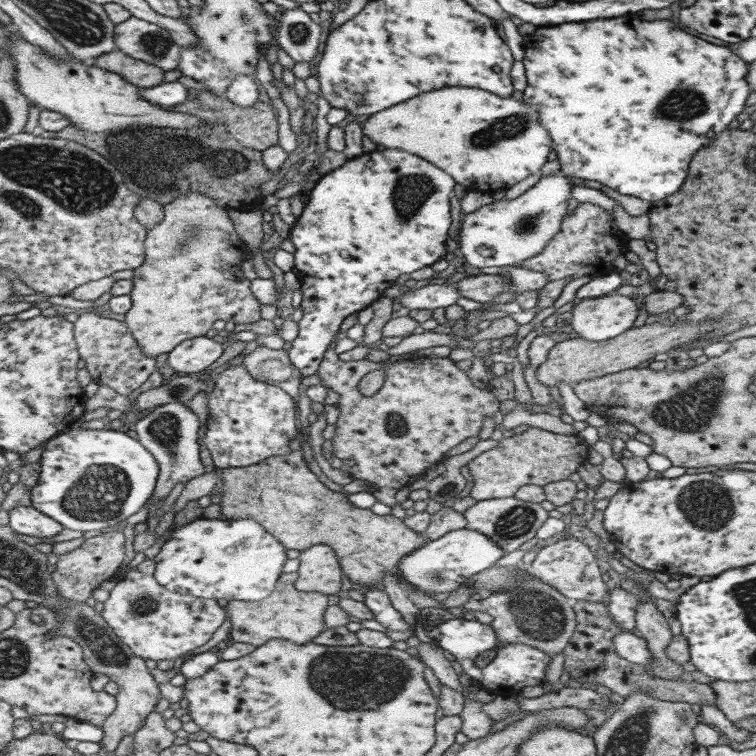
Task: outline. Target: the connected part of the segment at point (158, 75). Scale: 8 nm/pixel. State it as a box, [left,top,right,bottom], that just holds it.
[91,50,164,88]

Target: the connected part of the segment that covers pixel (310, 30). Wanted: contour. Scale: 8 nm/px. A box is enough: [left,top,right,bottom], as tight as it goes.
[277,7,325,64]

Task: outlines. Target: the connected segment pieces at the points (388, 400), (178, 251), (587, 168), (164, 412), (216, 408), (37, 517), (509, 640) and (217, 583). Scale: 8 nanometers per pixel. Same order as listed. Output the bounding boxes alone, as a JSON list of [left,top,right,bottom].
[[318,349,500,489],[124,192,260,357],[523,14,751,204],[135,402,206,509],[202,359,299,470],[8,505,63,537],[463,570,578,657],[154,518,287,602]]

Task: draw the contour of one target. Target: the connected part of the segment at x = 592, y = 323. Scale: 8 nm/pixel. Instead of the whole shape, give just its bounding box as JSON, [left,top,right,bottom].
[570,292,640,341]

